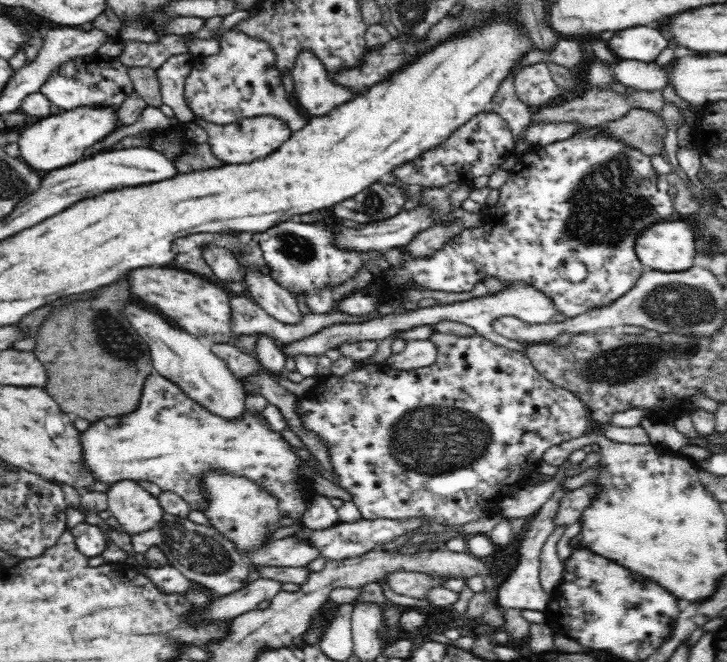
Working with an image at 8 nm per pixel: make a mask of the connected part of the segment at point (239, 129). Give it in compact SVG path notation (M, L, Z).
M256 116L256 118L242 118L232 124L208 124L199 118L194 119L198 125L202 125L208 131L207 143L210 145L212 154L222 164L250 164L254 160L263 159L272 154L283 142L291 136L292 131L285 122L271 116Z

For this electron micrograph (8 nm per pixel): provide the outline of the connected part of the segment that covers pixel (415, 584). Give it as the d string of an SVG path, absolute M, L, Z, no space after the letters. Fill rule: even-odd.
M396 569L390 571L385 576L385 579L394 592L404 594L404 596L410 596L410 598L416 598L416 600L431 602L430 592L434 588L443 587L446 584L446 580L450 580L451 577L446 575L431 575L406 569Z

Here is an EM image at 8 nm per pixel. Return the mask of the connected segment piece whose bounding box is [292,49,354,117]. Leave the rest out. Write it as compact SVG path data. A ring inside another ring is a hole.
M302 49L294 60L293 68L294 90L295 96L293 99L300 108L306 110L307 116L318 116L330 112L333 108L344 104L346 101L352 100L354 94L346 90L342 86L336 86L329 77L329 72L324 67L324 64L317 58L312 49Z

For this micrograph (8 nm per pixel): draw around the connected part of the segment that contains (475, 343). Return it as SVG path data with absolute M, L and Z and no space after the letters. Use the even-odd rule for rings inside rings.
M434 331L434 334L428 336L428 341L437 346L436 360L430 366L414 370L394 370L389 366L375 367L368 364L363 369L353 369L341 377L330 375L325 380L318 380L308 394L298 399L295 413L303 428L315 434L328 453L331 474L326 472L325 475L331 475L332 480L336 480L335 484L350 494L351 501L358 508L362 519L430 517L440 524L468 524L482 516L493 516L504 498L528 484L527 478L533 470L537 470L538 460L543 458L548 448L580 438L588 430L590 416L583 402L569 390L552 384L542 376L531 360L520 351L494 344L477 333L472 336L458 336Z

